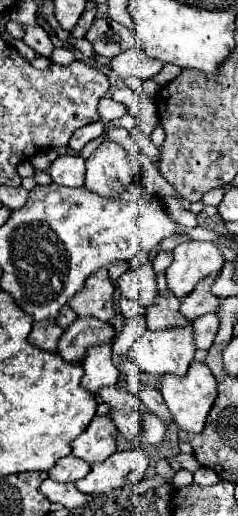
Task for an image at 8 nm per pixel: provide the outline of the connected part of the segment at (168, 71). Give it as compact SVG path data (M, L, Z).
M165 64L163 66L163 70L153 78L153 82L157 82L157 84L169 84L173 78L177 78L181 74L181 70L179 70L179 66L173 66L173 64Z

